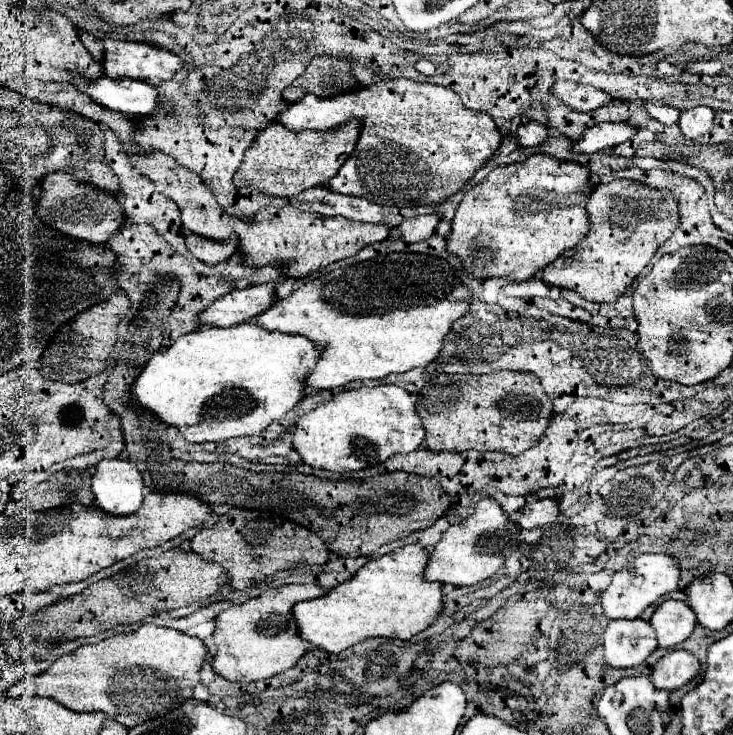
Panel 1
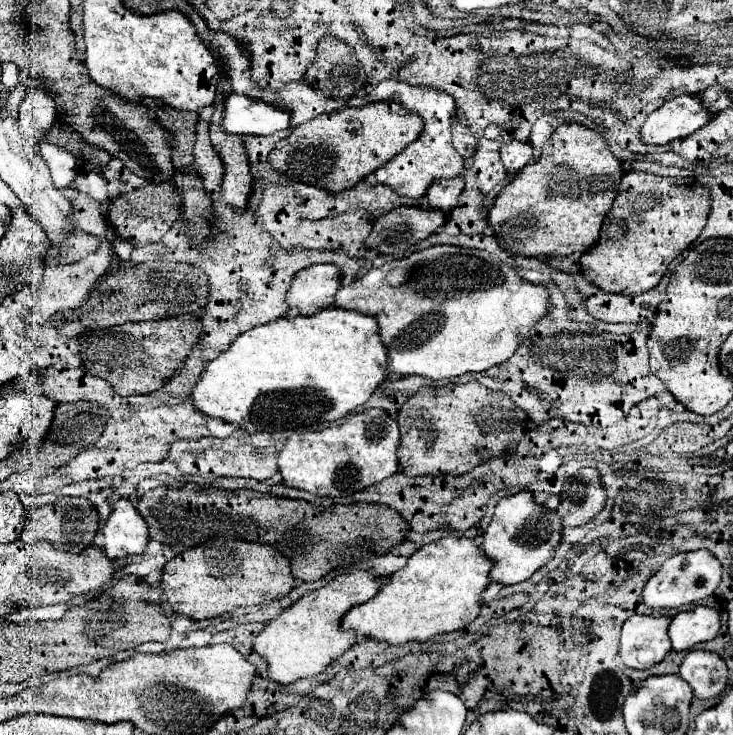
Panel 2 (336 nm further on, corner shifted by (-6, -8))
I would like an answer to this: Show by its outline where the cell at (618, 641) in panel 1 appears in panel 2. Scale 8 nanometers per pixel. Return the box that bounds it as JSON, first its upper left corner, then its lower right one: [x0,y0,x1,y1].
[620,615,672,669]

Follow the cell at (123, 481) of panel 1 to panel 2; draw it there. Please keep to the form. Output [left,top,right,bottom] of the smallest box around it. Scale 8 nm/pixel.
[100,499,150,559]

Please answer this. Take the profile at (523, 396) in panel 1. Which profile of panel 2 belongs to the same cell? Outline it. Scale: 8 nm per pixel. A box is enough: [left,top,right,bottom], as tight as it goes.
[398,381,528,477]

